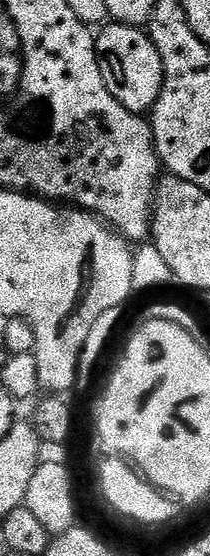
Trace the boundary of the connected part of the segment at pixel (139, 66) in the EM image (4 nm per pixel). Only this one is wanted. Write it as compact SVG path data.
M111 22L100 32L103 33L95 36L95 53L109 94L131 112L150 113L163 85L163 63L161 54L157 54L157 46L153 46L151 37L143 28L131 28L127 24Z

